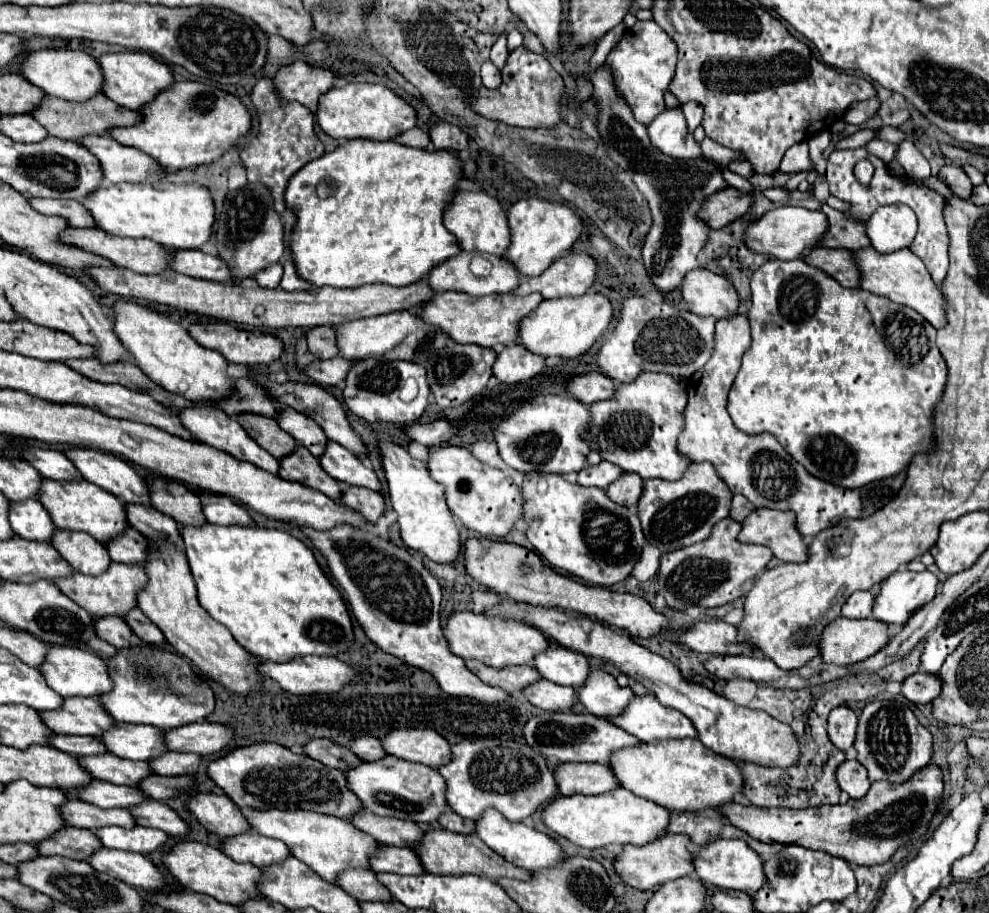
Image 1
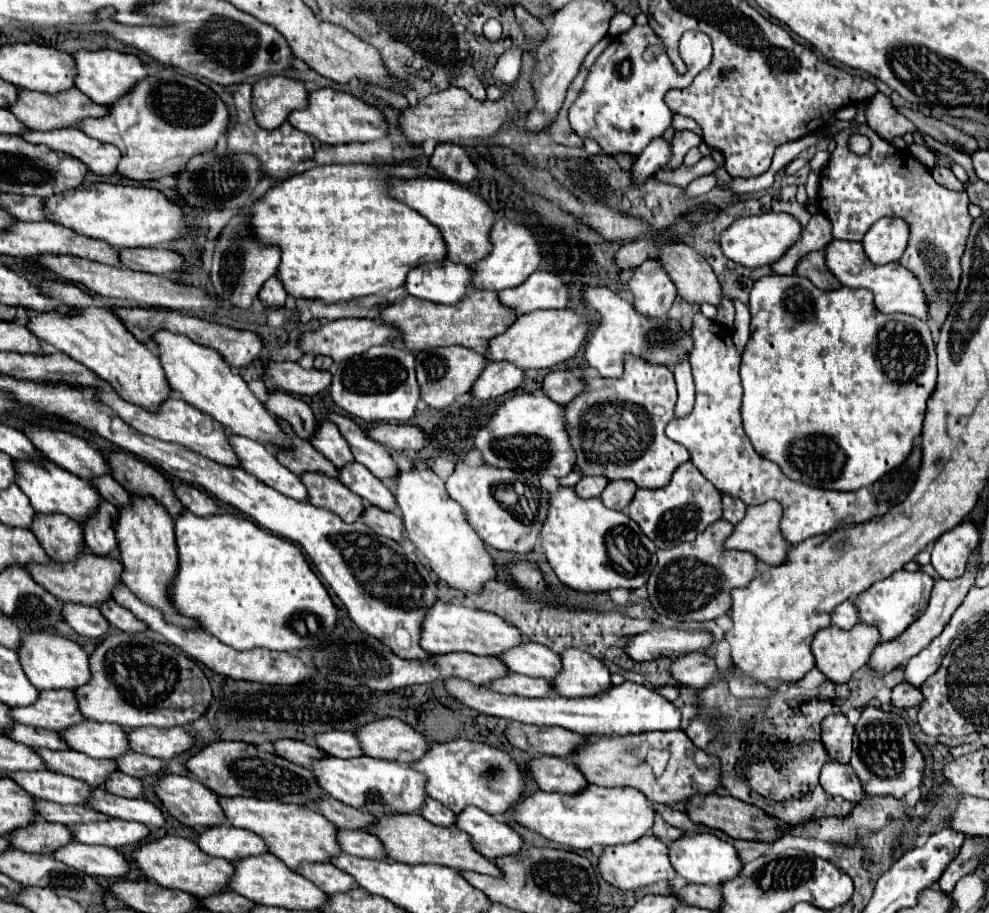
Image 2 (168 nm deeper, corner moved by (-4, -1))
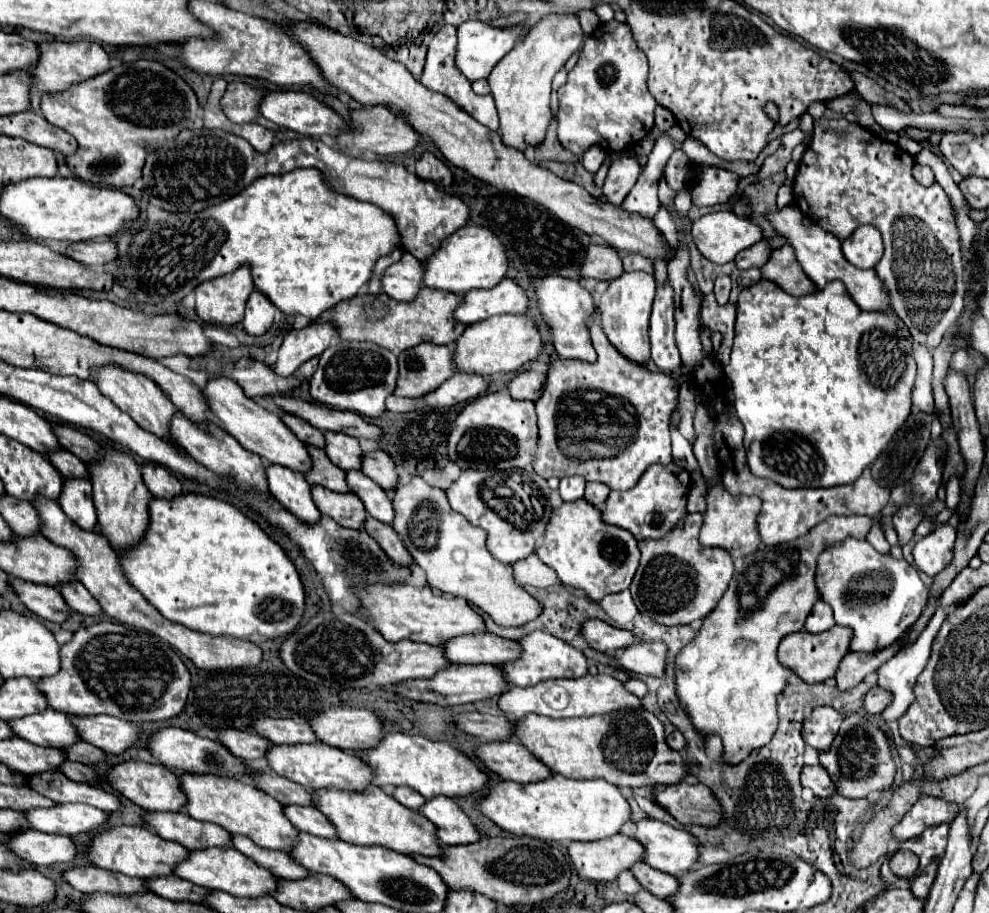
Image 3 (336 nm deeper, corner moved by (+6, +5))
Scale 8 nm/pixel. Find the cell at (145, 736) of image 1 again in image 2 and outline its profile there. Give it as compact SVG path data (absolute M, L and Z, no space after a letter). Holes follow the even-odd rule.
M83 720L81 724L67 728L63 740L71 750L83 752L93 758L119 758L131 752L127 730L117 724L101 724L95 720Z

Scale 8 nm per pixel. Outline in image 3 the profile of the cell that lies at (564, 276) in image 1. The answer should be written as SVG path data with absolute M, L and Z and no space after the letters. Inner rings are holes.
M503 278L489 290L471 290L455 308L455 322L473 324L497 314L523 314L527 310L527 296L511 280Z

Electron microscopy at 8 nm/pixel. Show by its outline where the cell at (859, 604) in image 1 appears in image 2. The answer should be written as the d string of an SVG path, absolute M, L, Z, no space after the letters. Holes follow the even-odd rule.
M851 600L839 604L831 614L831 622L843 630L853 628L859 622L859 612L855 612L855 604Z

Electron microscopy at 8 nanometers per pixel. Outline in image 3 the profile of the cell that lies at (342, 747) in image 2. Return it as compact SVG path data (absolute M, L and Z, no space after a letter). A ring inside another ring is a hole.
M255 718L249 724L259 736L267 738L271 744L303 744L303 742L317 742L311 726L307 722L295 720L277 720L277 718Z

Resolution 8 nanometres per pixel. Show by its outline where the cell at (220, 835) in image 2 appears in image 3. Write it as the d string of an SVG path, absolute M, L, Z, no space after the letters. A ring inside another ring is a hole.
M147 812L143 816L147 828L165 840L173 840L187 850L205 850L209 846L229 846L229 832L217 824L205 824L187 812Z

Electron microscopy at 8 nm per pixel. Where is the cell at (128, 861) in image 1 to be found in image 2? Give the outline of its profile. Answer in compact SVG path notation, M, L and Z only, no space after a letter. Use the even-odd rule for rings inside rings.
M81 842L59 848L53 858L63 860L67 866L101 878L125 878L129 874L129 860L115 848L89 846Z

